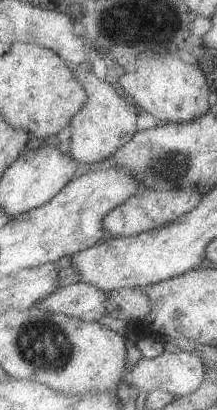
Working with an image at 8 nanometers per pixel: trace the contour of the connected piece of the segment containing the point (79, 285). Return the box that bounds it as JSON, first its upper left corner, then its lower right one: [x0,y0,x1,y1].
[37,279,107,322]

